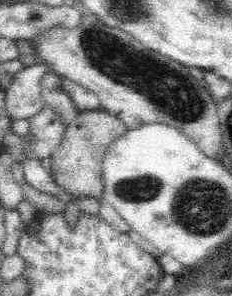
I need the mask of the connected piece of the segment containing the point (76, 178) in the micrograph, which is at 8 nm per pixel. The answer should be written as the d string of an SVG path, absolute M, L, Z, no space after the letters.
M104 110L82 111L66 127L61 146L50 155L52 179L65 193L73 195L79 200L83 197L104 201L103 174L101 163L108 151L108 147L119 137L122 137L128 128L122 121Z

